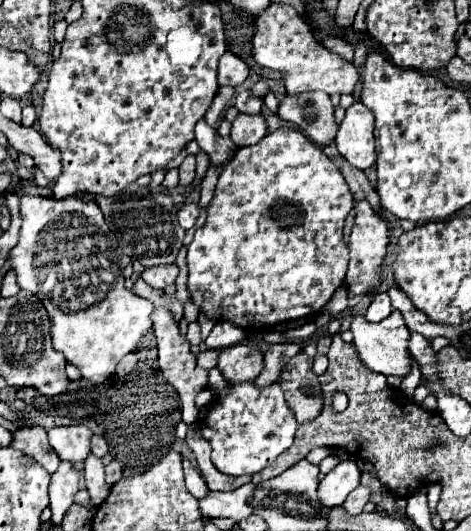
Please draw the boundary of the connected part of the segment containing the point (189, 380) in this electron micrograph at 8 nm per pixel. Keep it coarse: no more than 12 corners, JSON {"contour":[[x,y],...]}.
{"contour":[[154,309],[158,363],[182,399],[184,423],[198,419],[208,371],[168,309]]}

